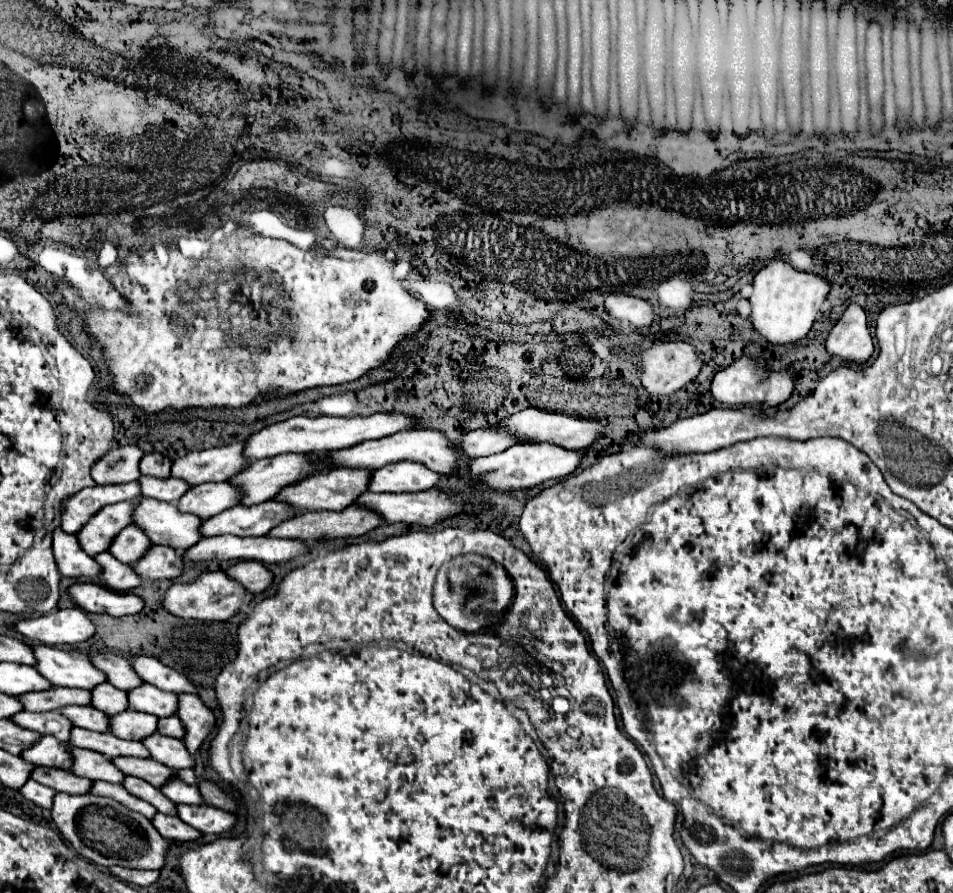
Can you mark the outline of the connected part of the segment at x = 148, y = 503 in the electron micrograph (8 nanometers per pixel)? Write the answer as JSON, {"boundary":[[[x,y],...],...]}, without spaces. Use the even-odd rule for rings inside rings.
{"boundary":[[[152,498],[140,500],[134,512],[134,524],[144,528],[154,544],[172,546],[178,552],[184,552],[202,540],[202,518],[180,512],[176,504],[164,504]]]}

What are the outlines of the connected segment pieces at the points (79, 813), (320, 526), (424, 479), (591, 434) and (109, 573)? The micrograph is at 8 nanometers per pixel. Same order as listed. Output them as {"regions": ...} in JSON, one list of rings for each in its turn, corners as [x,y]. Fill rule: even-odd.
{"regions":[[[[60,792],[54,798],[52,820],[60,828],[64,838],[72,844],[72,848],[82,858],[98,866],[162,870],[166,864],[166,852],[170,848],[170,840],[162,838],[146,816],[128,810],[126,806],[122,806],[112,798],[94,794],[72,796]]],[[[352,504],[340,512],[322,510],[322,512],[304,512],[296,516],[296,520],[286,520],[284,524],[276,526],[268,536],[274,538],[300,538],[300,540],[334,540],[334,538],[350,538],[350,536],[362,536],[378,526],[382,526],[384,520],[378,512],[372,512],[370,508],[364,508],[360,504]]],[[[400,460],[374,472],[370,492],[420,492],[436,486],[438,480],[440,474],[432,472],[424,464]]],[[[526,408],[518,414],[512,414],[510,418],[506,418],[500,424],[508,424],[508,428],[512,428],[512,432],[520,432],[520,436],[524,436],[526,442],[552,442],[552,444],[560,444],[564,448],[576,448],[576,450],[588,448],[604,434],[604,426],[598,420],[574,418],[568,414],[546,412],[540,408]]],[[[102,552],[100,556],[96,556],[96,562],[102,566],[100,578],[112,590],[132,590],[142,584],[142,578],[134,572],[134,568],[122,564],[110,552]]]]}

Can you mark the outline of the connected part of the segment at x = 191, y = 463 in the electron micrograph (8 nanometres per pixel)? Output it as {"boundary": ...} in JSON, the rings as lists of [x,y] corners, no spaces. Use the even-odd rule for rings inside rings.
{"boundary":[[[234,442],[222,448],[190,452],[188,456],[174,462],[172,476],[188,480],[192,486],[204,482],[228,482],[250,464],[242,450],[244,442]]]}

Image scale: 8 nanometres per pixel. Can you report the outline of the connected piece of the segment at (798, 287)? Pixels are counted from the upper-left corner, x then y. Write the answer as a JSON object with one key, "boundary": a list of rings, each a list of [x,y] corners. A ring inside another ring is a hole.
{"boundary":[[[772,260],[754,276],[752,324],[772,344],[788,344],[804,338],[812,328],[820,304],[830,292],[830,282],[816,272],[800,272],[784,260]]]}

